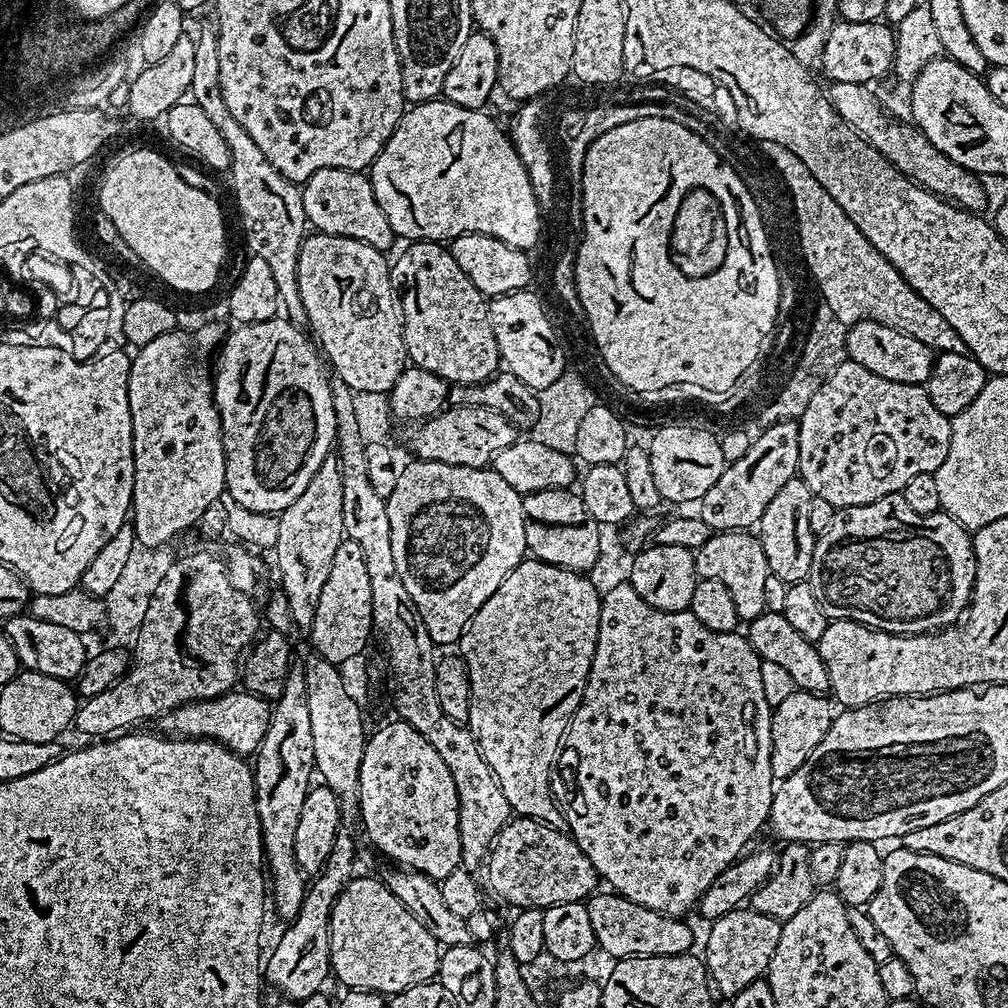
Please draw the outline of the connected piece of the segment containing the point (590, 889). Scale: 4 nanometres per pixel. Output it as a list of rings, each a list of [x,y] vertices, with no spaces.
[[[515,817],[505,824],[504,828],[500,831],[495,842],[490,849],[490,857],[486,862],[486,873],[488,872],[488,882],[492,886],[493,890],[501,896],[508,904],[513,904],[513,909],[519,910],[522,908],[549,908],[550,906],[558,906],[562,902],[584,902],[588,897],[593,895],[598,888],[598,877],[594,866],[590,862],[590,858],[586,858],[586,854],[580,849],[571,835],[568,835],[565,831],[554,827],[553,825],[543,824],[540,821],[532,820],[528,817]]]

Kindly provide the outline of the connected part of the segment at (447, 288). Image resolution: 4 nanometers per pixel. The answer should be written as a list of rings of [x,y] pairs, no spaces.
[[[413,240],[408,249],[391,265],[393,281],[404,293],[399,293],[398,308],[404,325],[404,351],[415,367],[430,370],[447,380],[449,385],[478,384],[495,376],[502,361],[498,342],[488,317],[488,300],[462,274],[462,266],[454,262],[451,251],[443,243],[434,240]]]

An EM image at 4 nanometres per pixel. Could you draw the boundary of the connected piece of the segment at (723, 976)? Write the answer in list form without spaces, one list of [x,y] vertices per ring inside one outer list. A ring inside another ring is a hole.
[[[741,906],[736,911],[722,918],[711,921],[708,932],[708,945],[702,951],[702,959],[708,970],[708,979],[715,991],[725,998],[737,996],[750,982],[761,979],[767,973],[770,962],[774,958],[774,950],[778,950],[781,921],[770,918],[766,914],[758,914],[751,907]]]

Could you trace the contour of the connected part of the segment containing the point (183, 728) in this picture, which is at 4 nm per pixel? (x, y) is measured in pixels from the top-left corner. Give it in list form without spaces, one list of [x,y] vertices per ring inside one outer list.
[[[233,690],[223,692],[213,700],[196,700],[193,704],[183,704],[174,710],[159,717],[159,731],[169,738],[187,738],[190,740],[214,740],[216,743],[228,748],[240,756],[248,758],[259,749],[262,738],[270,726],[272,718],[272,708],[269,701],[263,700],[260,696],[255,696],[253,692],[247,690]]]

